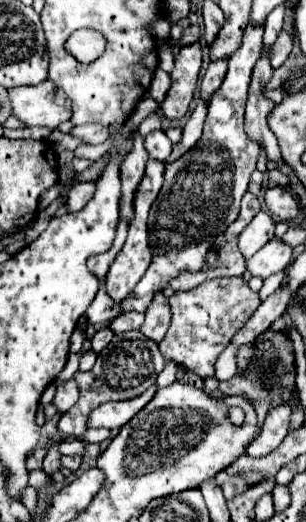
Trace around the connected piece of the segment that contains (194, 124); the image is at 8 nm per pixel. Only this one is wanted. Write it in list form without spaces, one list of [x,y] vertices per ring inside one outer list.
[[[200,101],[198,107],[194,109],[194,113],[190,115],[190,119],[186,121],[186,125],[184,125],[184,135],[182,135],[180,143],[174,145],[168,163],[172,163],[174,159],[182,157],[182,155],[184,155],[186,151],[190,151],[190,147],[194,147],[194,143],[200,139],[200,135],[202,135],[202,123],[204,123],[204,119],[206,119],[206,111],[208,111],[208,105]]]

